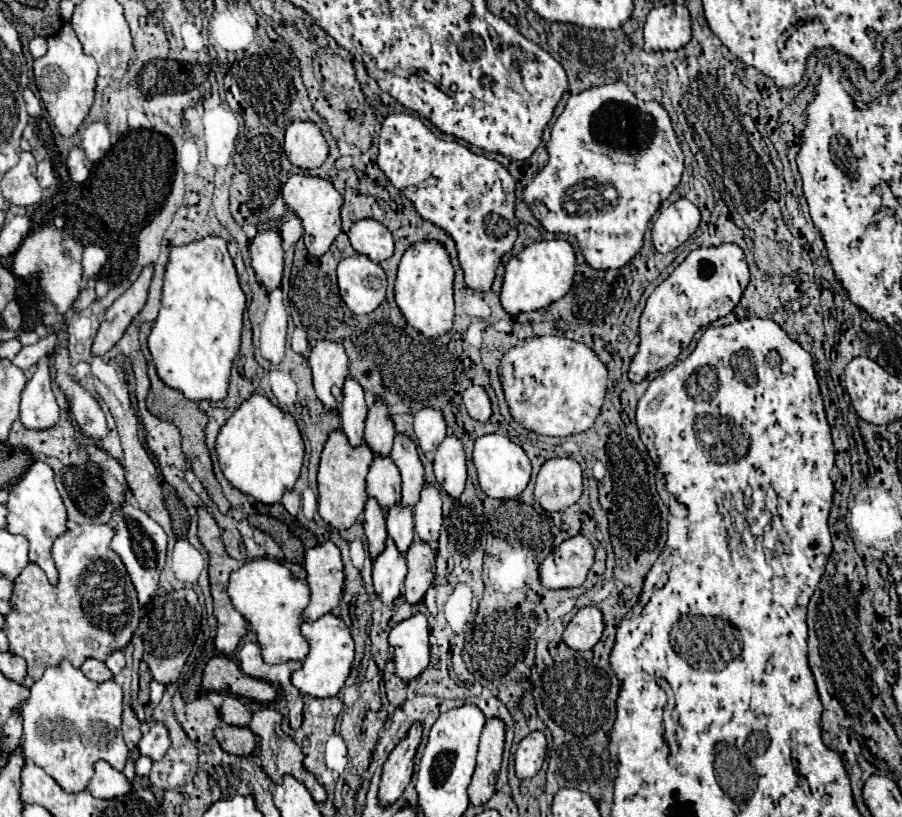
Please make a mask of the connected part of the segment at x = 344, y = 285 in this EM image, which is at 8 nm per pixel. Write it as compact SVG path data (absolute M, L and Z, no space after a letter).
M363 254L349 256L337 266L339 294L353 314L371 314L385 298L383 268Z

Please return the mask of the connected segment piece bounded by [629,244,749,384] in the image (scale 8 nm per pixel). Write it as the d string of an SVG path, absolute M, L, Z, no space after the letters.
M737 244L695 248L647 298L639 324L639 352L631 360L629 380L639 384L651 372L659 372L673 364L681 350L691 344L699 328L707 328L737 306L747 284L749 268L743 250Z

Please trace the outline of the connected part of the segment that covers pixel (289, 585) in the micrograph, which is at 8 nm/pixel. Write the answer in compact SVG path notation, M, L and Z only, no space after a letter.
M261 558L245 562L237 572L229 576L227 594L235 610L249 622L257 634L261 656L267 664L281 664L289 660L303 662L309 644L301 636L301 612L309 604L309 586L297 578L279 562Z

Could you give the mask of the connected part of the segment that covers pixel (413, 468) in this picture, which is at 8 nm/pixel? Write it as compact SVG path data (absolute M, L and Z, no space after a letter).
M403 434L395 436L395 444L391 450L391 460L399 468L403 478L403 496L401 504L405 508L413 508L419 502L419 492L425 486L423 464L417 454L417 446Z

